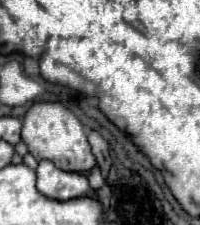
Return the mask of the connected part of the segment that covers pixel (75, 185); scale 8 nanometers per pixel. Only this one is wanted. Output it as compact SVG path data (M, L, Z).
M41 160L37 168L37 190L53 200L71 200L89 194L89 180L81 172L65 172L53 162Z

